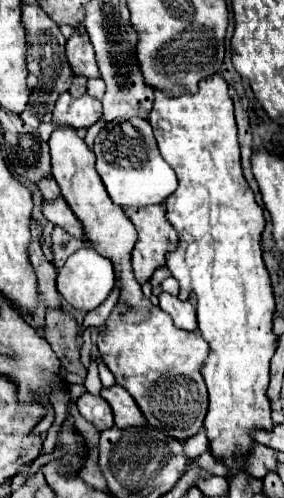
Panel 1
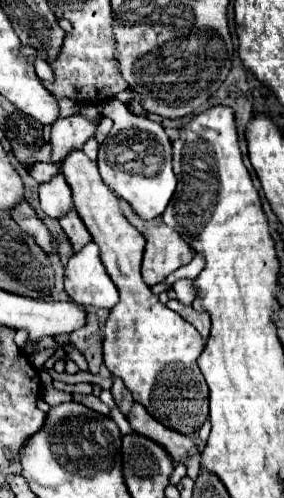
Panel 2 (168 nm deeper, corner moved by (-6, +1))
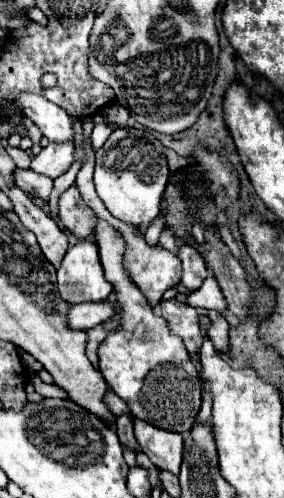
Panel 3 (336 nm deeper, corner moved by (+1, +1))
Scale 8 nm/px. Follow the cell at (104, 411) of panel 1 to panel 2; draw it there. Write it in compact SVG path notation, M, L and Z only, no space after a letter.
M73 395L73 399L75 401L79 401L79 403L83 403L85 407L89 407L89 409L93 409L93 411L99 411L101 415L111 415L111 409L99 399L99 397L95 397L95 395Z

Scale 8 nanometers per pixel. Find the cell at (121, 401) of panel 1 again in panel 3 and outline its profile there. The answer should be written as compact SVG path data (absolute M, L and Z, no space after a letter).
M134 419L134 433L142 451L158 469L170 471L174 475L180 473L180 463L182 463L182 435L180 433L156 429L148 423L142 423L140 419Z

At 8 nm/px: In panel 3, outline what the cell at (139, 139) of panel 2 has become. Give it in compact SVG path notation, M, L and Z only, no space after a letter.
M116 129L96 151L94 185L106 209L120 221L140 227L160 215L160 201L168 185L168 163L162 143L148 129Z

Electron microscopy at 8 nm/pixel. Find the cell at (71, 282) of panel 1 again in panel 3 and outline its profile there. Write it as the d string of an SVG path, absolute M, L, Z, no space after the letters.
M82 239L66 251L58 269L60 297L72 305L86 301L106 301L112 285L104 275L98 245L92 239Z

